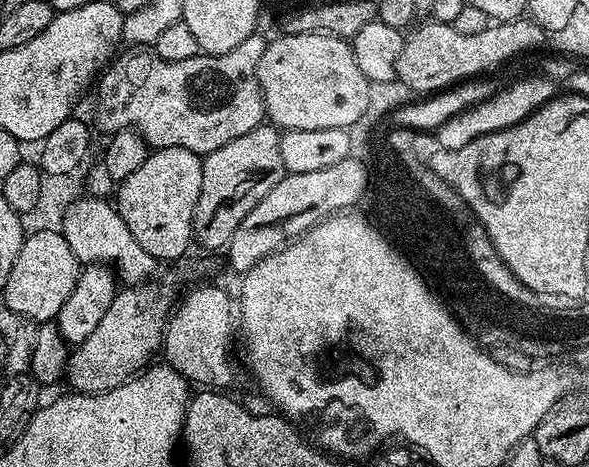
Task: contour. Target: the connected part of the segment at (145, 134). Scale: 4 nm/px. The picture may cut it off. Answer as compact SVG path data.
M254 34L239 42L235 50L227 50L227 54L218 56L198 54L195 58L187 58L183 62L163 62L163 58L159 58L145 46L125 50L129 51L125 53L122 51L104 69L100 77L101 89L97 92L97 124L105 134L126 130L138 132L153 150L182 148L204 158L210 152L219 150L219 146L227 146L227 142L235 142L235 138L251 134L251 130L255 130L266 119L265 103L261 97L257 73L257 60L263 58L266 43L266 37Z

